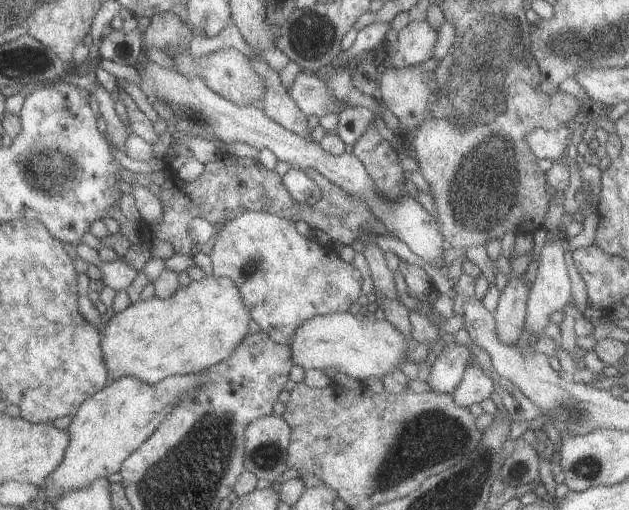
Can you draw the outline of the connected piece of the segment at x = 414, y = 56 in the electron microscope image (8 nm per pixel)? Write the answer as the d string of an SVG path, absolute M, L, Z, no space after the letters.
M426 21L410 22L404 29L398 31L396 41L385 40L385 54L384 61L378 61L381 69L387 67L406 68L411 66L422 65L423 62L430 60L433 57L435 44L438 38L438 30L433 26L427 24Z

